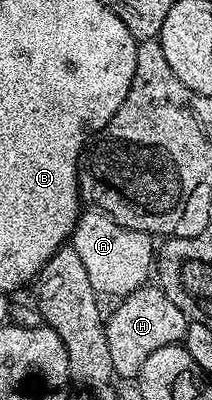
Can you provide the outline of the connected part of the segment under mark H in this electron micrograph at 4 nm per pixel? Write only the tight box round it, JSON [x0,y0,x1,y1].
[105,286,187,382]

